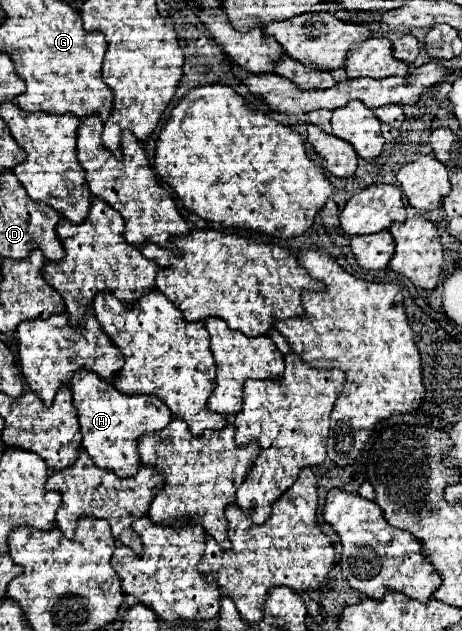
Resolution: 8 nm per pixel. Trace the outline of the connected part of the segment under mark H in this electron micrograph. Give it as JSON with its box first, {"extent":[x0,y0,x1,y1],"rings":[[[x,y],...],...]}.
{"extent":[71,370,171,478],"rings":[[[79,370],[71,378],[71,392],[73,392],[73,406],[79,412],[79,426],[83,434],[81,446],[87,450],[95,466],[113,470],[117,476],[127,478],[133,476],[137,466],[141,464],[137,452],[137,438],[149,432],[163,430],[171,420],[171,410],[163,400],[157,396],[127,396],[115,390],[109,382],[93,372]]]}

